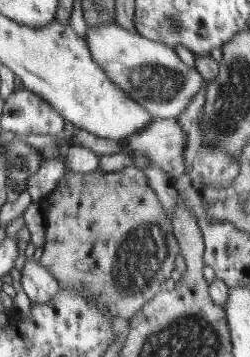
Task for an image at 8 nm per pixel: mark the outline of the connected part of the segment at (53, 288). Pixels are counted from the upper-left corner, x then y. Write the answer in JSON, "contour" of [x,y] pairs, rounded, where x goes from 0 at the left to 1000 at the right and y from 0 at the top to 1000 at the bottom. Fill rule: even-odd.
{"contour":[[[104,728],[84,762],[92,815],[140,852],[188,852],[244,810],[244,796],[152,728]]]}

